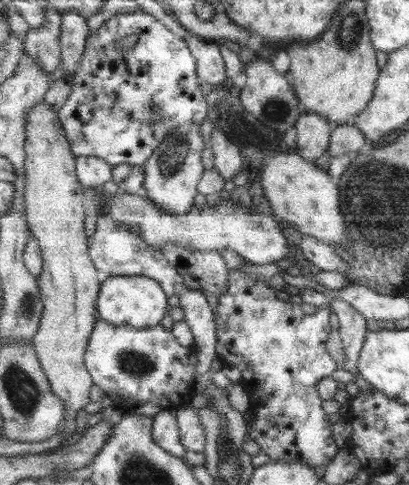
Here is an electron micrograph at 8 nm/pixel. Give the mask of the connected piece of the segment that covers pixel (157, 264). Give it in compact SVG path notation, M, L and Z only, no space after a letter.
M99 217L88 245L89 256L103 277L149 276L161 284L167 296L181 295L189 290L184 284L184 277L169 263L164 252L149 245L141 235L131 232L125 223L109 217Z

